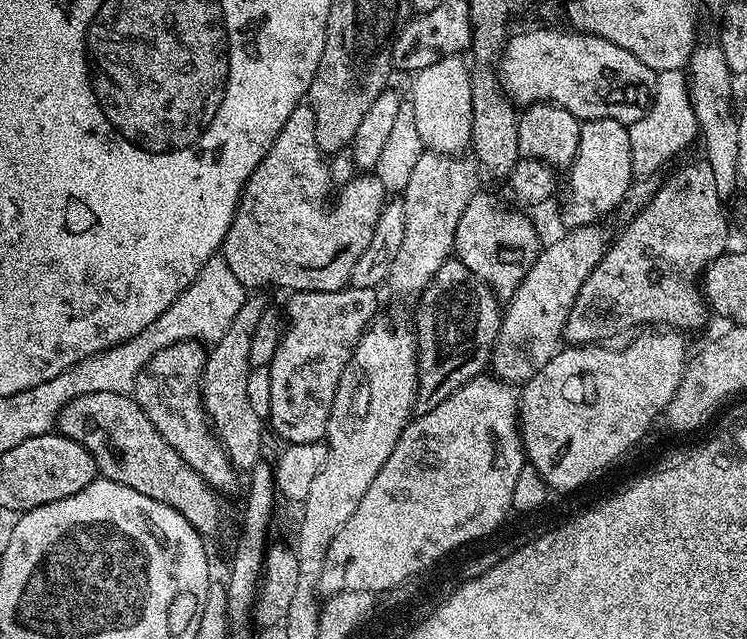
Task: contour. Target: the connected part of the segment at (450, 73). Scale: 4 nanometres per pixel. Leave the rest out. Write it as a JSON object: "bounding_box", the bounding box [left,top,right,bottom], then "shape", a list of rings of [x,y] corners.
{"bounding_box":[410,56,472,154],"shape":[[[442,56],[434,66],[415,73],[412,80],[410,103],[414,106],[414,119],[418,125],[418,138],[422,138],[425,149],[442,154],[460,154],[472,142],[472,73],[469,65],[463,64],[460,56]]]}

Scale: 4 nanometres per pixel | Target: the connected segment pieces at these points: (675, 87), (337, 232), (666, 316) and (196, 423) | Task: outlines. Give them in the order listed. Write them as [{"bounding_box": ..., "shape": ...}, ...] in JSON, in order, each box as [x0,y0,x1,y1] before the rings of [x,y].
[{"bounding_box":[628,69,699,178],"shape":[[[680,69],[655,75],[652,102],[644,116],[628,127],[630,134],[632,173],[638,178],[655,175],[666,161],[692,143],[699,135],[697,115],[688,89],[687,73]]]},{"bounding_box":[222,102,386,292],"shape":[[[302,102],[291,112],[290,118],[286,118],[286,126],[278,130],[278,138],[274,138],[266,158],[258,162],[254,174],[250,174],[241,190],[236,213],[222,245],[226,266],[230,266],[234,278],[238,278],[246,290],[264,290],[260,288],[273,284],[276,288],[288,288],[292,292],[333,292],[351,281],[354,262],[358,262],[362,250],[366,250],[366,246],[370,246],[370,238],[374,238],[378,214],[382,214],[386,203],[386,189],[375,174],[357,174],[336,192],[336,201],[329,208],[312,208],[304,216],[307,180],[312,176],[312,164],[320,159],[322,153],[314,138],[314,110],[311,104]]]},{"bounding_box":[563,158,730,346],"shape":[[[697,158],[693,164],[682,165],[668,184],[657,187],[652,201],[623,225],[624,233],[611,241],[600,265],[582,282],[570,318],[566,318],[563,339],[572,346],[608,342],[611,336],[620,336],[639,324],[663,326],[668,330],[702,327],[710,317],[708,301],[700,285],[704,271],[730,248],[724,204],[718,186],[714,186],[714,170],[710,170],[707,160]]]},{"bounding_box":[134,340,237,494],"shape":[[[183,340],[181,344],[171,344],[146,362],[136,379],[134,398],[138,406],[154,422],[154,430],[174,446],[180,457],[199,474],[211,488],[227,494],[236,484],[237,469],[233,468],[224,448],[210,427],[204,415],[200,399],[200,373],[204,370],[206,348],[196,340]]]}]

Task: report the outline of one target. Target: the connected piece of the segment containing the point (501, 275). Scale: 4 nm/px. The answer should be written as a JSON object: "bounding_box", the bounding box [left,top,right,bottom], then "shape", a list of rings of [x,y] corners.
{"bounding_box":[452,190,542,298],"shape":[[[478,190],[470,202],[466,202],[462,218],[458,218],[452,250],[455,259],[460,260],[466,270],[488,285],[497,297],[511,298],[518,290],[522,278],[526,278],[530,266],[534,266],[541,247],[542,239],[526,217],[508,208],[499,208],[490,193]]]}

